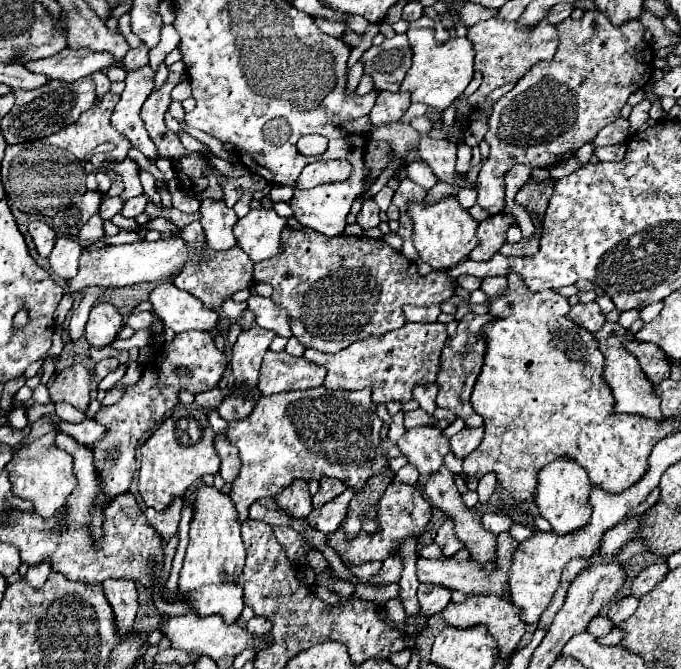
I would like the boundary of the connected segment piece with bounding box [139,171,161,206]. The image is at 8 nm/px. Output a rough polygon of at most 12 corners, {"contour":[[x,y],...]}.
{"contour":[[141,171],[139,178],[143,192],[156,206],[161,197],[155,178],[147,171]]}

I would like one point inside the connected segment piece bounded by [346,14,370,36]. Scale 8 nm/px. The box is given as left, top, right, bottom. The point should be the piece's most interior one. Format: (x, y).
(357, 23)

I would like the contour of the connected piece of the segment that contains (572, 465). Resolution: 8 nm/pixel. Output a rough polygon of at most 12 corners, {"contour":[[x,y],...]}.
{"contour":[[568,456],[540,468],[536,504],[558,534],[588,522],[592,482]]}

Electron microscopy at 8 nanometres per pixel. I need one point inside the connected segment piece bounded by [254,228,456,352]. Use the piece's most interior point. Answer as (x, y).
(338, 290)

